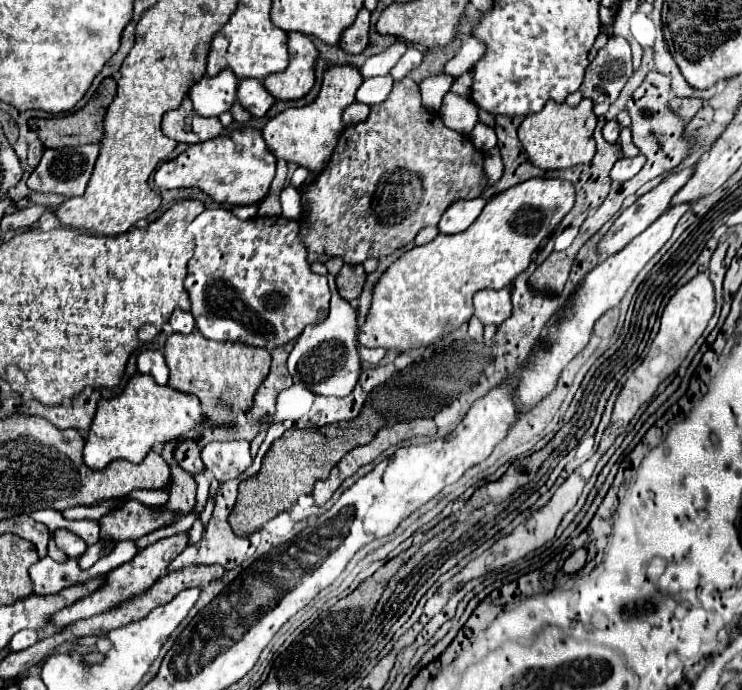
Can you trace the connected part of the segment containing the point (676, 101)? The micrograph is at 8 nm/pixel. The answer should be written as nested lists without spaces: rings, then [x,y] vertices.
[[[673,98],[673,100],[669,100],[669,108],[675,114],[679,114],[679,118],[685,118],[685,122],[691,120],[701,106],[703,106],[703,102],[697,98]]]

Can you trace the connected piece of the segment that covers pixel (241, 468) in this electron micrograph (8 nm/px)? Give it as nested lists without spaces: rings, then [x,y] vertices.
[[[231,440],[231,442],[209,442],[201,458],[209,474],[219,482],[225,484],[237,476],[241,476],[251,466],[249,442],[247,440]]]

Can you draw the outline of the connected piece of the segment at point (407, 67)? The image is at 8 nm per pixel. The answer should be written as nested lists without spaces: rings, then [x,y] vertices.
[[[409,48],[409,50],[401,56],[401,60],[395,64],[395,68],[391,70],[393,80],[399,80],[399,78],[407,76],[413,68],[417,68],[417,66],[421,64],[421,60],[423,60],[423,52],[415,50],[415,48]]]

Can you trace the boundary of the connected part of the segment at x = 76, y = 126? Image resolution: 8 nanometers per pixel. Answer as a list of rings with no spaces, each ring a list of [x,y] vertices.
[[[107,78],[107,82],[101,84],[101,88],[91,96],[91,100],[81,110],[77,110],[75,114],[69,114],[69,116],[63,116],[63,118],[35,118],[35,120],[29,120],[29,128],[37,132],[37,136],[43,142],[45,148],[67,148],[67,146],[97,144],[103,138],[103,118],[105,118],[107,106],[111,104],[111,100],[115,96],[115,90],[117,90],[115,80]]]

